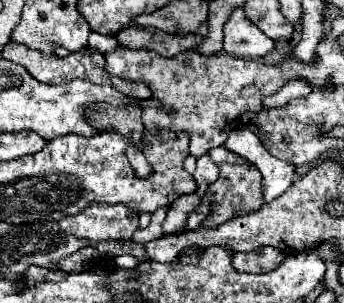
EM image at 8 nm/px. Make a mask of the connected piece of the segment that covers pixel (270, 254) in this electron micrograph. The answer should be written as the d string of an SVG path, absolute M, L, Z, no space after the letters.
M260 248L254 252L236 252L232 256L232 266L238 272L250 272L250 274L260 274L260 272L270 272L276 266L280 266L280 262L284 260L284 254L276 248Z

